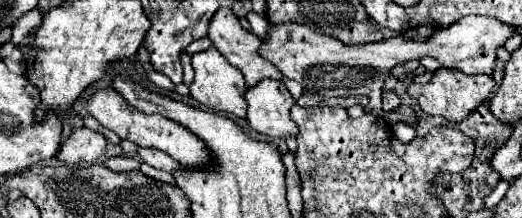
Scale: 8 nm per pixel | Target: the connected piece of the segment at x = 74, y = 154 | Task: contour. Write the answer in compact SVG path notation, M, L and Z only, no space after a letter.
M83 126L79 130L73 130L73 134L61 146L57 158L69 166L91 164L105 154L105 146L107 140L103 134Z

